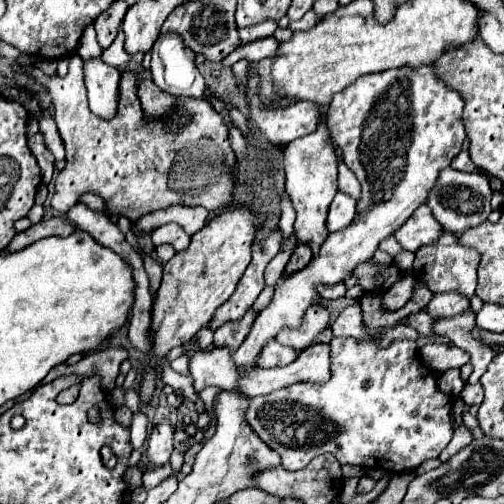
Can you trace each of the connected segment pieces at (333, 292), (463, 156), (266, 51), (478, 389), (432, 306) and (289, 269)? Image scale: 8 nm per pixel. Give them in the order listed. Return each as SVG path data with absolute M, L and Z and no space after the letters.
M338 282L338 286L318 286L318 294L326 300L334 300L346 294L346 286L344 282Z
M462 150L462 152L454 158L452 168L456 168L456 170L466 170L466 172L478 172L478 168L474 166L474 162L470 160L470 156L468 156L466 150Z
M270 36L270 38L262 38L262 40L254 40L248 42L244 46L240 46L238 50L230 53L221 64L223 66L232 66L236 64L236 60L248 60L248 62L258 62L262 58L270 58L274 56L278 50L278 42Z
M466 384L464 390L460 392L460 398L464 400L464 404L468 406L474 406L474 404L482 404L484 400L484 390L482 390L482 384Z
M434 294L432 300L426 306L426 312L432 318L440 318L440 316L456 316L458 312L466 310L470 306L468 298L462 298L462 294Z
M306 244L296 246L292 256L290 256L290 260L288 260L288 264L286 264L286 268L284 268L284 274L294 274L294 272L302 270L310 260L312 260L310 246L306 246Z

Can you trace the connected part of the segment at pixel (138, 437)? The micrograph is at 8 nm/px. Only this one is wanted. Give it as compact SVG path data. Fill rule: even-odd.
M138 410L138 412L134 412L132 414L132 426L130 426L130 432L132 432L132 448L140 448L142 444L144 444L144 440L146 440L146 432L148 430L148 418L146 418L146 414L142 412L142 410Z

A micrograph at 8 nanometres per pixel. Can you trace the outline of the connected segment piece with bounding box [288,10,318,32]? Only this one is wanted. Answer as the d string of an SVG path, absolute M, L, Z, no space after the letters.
M310 10L310 12L306 12L300 20L294 20L294 22L290 22L288 24L288 28L292 30L292 32L298 32L298 30L310 30L314 24L318 22L318 16Z

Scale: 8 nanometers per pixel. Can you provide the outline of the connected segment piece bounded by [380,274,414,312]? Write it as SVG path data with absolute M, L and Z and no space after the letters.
M406 274L398 284L394 284L388 292L384 292L382 296L382 310L384 312L396 312L400 310L408 298L412 296L412 286L414 286L414 278L410 274Z

